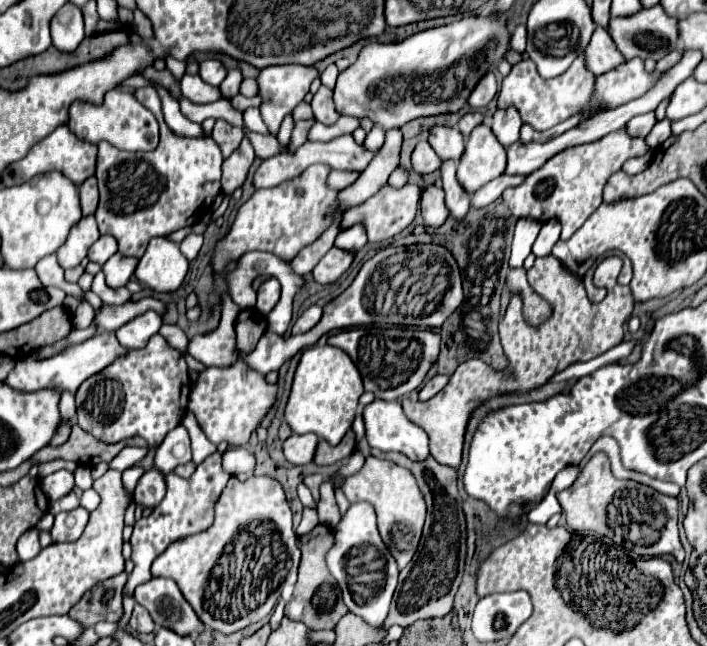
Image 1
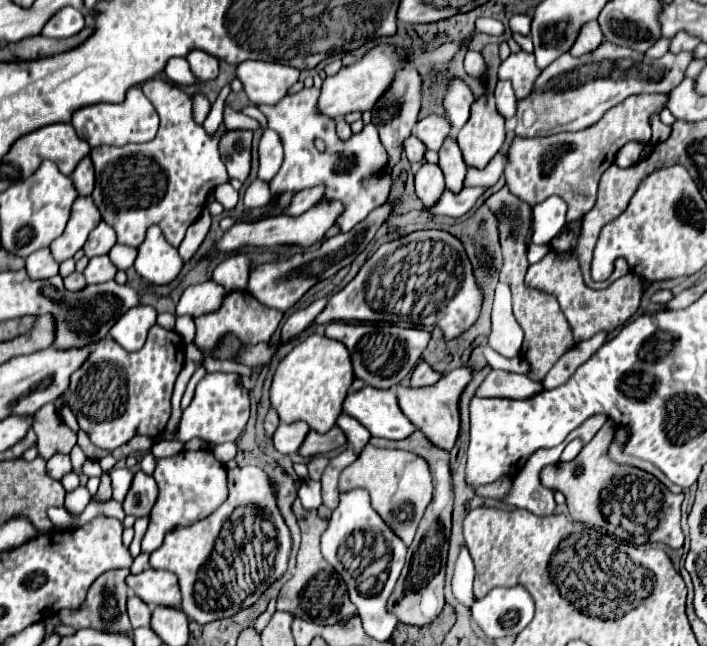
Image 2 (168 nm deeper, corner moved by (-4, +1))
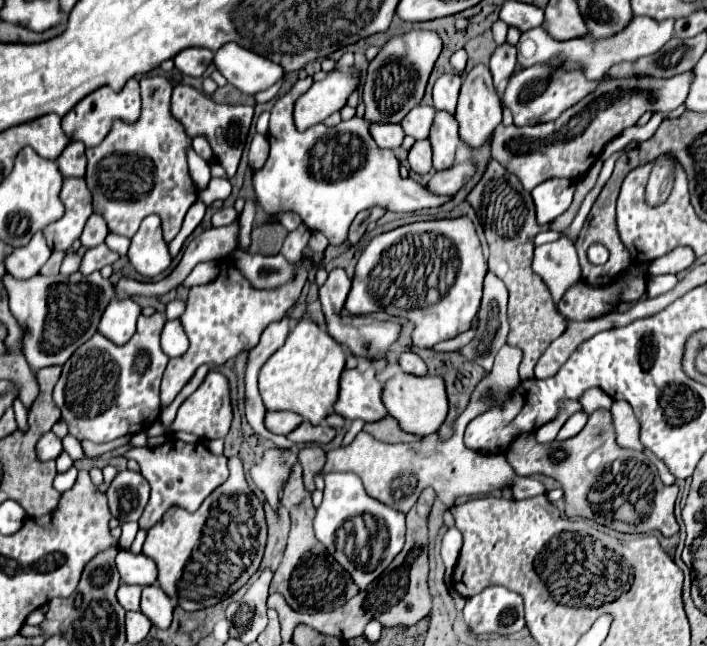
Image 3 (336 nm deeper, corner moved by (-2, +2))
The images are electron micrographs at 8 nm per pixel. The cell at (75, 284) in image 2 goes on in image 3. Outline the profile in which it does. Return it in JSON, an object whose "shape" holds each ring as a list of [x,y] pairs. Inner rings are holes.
{"shape":[[[68,253],[66,255],[66,259],[64,259],[64,265],[62,265],[62,269],[60,269],[60,275],[64,275],[64,277],[68,277],[68,275],[72,275],[72,273],[76,273],[78,271],[78,267],[80,267],[80,257],[76,255],[76,253]]]}

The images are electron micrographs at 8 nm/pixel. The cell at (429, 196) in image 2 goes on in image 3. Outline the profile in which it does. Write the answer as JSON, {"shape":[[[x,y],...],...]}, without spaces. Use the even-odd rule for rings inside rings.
{"shape":[[[416,141],[416,145],[410,149],[408,163],[416,175],[426,175],[432,169],[432,147],[430,141]]]}

